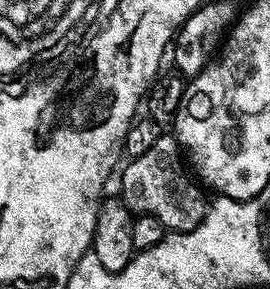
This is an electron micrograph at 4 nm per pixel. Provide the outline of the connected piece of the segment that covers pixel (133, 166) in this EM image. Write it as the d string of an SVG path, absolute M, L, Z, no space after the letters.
M164 133L157 137L157 141L145 153L132 158L127 164L119 179L119 187L123 190L122 202L127 204L131 212L157 217L157 221L161 221L161 225L165 225L171 233L192 231L201 225L209 206L208 192L193 174L174 134Z

